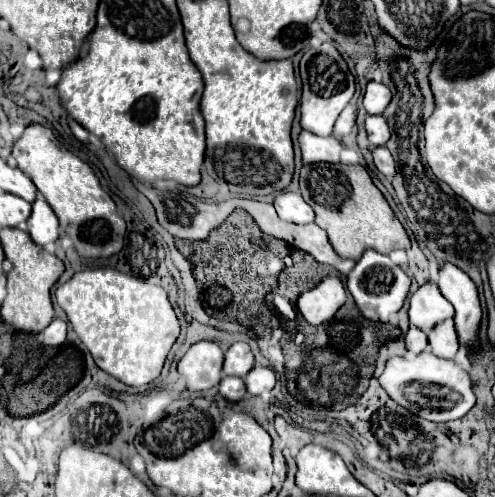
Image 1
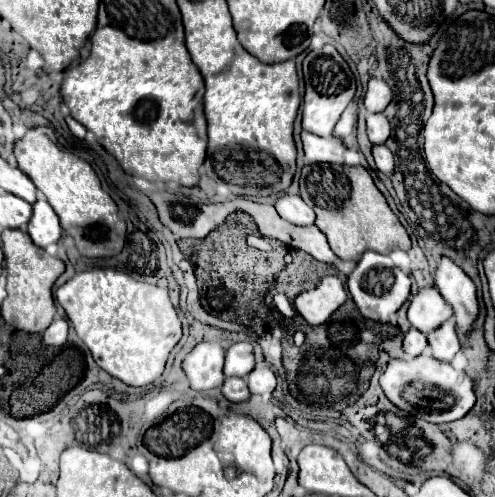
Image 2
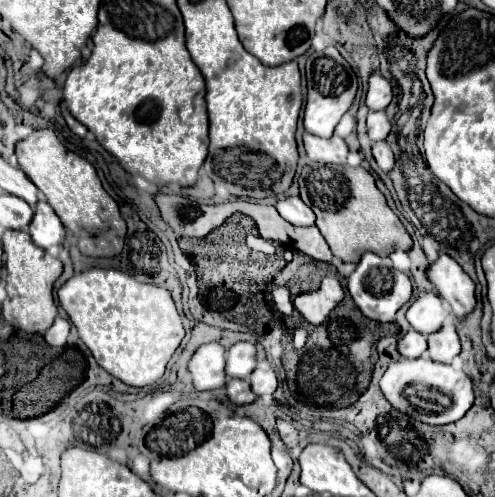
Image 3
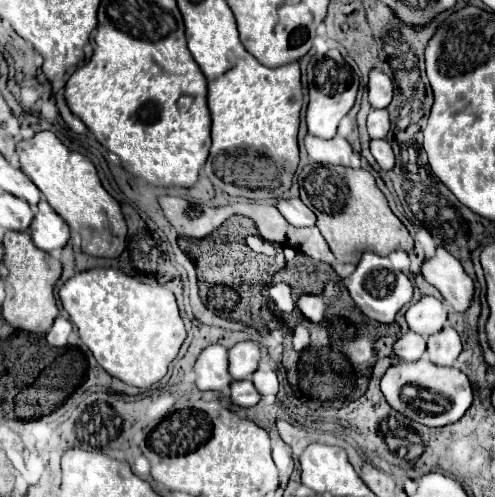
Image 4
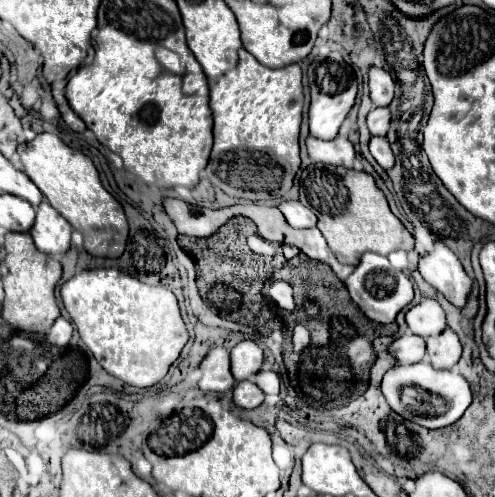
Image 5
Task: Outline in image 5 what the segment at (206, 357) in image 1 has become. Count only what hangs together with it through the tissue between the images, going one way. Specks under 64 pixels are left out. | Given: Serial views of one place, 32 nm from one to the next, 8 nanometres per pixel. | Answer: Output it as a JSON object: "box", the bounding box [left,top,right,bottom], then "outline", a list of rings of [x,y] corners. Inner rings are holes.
{"box":[198,348,236,392],"outline":[[[212,348],[208,352],[208,356],[200,364],[200,370],[202,370],[202,378],[198,382],[200,390],[204,390],[204,392],[230,392],[234,388],[236,380],[232,380],[228,354],[230,352],[226,348]]]}

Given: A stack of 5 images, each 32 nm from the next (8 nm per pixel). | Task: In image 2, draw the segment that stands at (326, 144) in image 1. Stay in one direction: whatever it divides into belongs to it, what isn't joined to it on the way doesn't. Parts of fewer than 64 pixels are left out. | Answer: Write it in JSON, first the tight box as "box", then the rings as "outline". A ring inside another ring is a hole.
{"box":[302,132,346,164],"outline":[[[302,132],[302,144],[304,144],[304,154],[306,154],[308,162],[344,164],[346,146],[344,146],[344,142],[340,138],[336,138],[336,136],[312,138],[312,136],[314,134],[310,134],[310,132]]]}

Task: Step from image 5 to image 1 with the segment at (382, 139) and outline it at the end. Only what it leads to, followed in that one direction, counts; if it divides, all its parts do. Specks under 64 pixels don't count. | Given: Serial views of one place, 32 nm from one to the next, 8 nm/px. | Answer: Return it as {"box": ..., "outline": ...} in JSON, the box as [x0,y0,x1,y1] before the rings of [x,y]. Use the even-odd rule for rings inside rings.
{"box":[372,146,396,178],"outline":[[[386,146],[374,148],[372,156],[374,156],[374,164],[376,164],[376,168],[378,168],[386,178],[392,178],[392,176],[396,174],[394,158],[392,158],[392,154],[390,154],[390,150],[388,150]]]}

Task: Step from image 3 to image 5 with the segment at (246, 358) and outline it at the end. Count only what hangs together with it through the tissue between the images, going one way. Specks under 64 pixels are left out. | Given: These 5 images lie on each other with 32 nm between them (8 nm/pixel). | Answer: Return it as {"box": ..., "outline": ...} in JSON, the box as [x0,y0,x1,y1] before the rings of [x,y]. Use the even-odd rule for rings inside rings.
{"box":[230,340,264,380],"outline":[[[242,340],[230,350],[232,360],[232,376],[240,380],[252,380],[264,362],[264,350],[254,340]]]}

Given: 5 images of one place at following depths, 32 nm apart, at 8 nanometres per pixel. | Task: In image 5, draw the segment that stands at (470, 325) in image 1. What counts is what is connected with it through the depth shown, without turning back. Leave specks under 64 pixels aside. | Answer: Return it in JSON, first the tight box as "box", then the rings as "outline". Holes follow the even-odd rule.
{"box":[418,240,472,308],"outline":[[[436,240],[434,250],[424,258],[420,258],[418,272],[428,284],[432,284],[438,292],[442,292],[446,300],[450,300],[454,306],[462,308],[466,304],[466,296],[470,292],[472,280],[464,272],[456,254],[442,240]]]}

